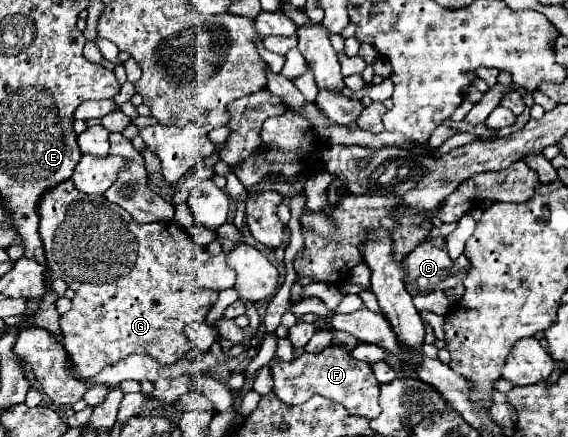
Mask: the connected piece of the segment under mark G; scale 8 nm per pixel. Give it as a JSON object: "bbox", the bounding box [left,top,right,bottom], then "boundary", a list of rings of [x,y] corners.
{"bbox":[38,178,218,378],"boundary":[[[72,178],[42,194],[38,214],[46,264],[54,278],[64,280],[74,290],[72,308],[60,316],[60,328],[64,334],[64,348],[78,376],[92,378],[102,368],[112,366],[130,354],[148,354],[158,364],[170,366],[180,354],[190,350],[184,326],[206,320],[218,292],[196,282],[196,270],[204,266],[210,254],[206,248],[198,246],[182,226],[176,222],[138,224],[128,218],[124,208],[110,204],[104,196],[80,194],[80,190],[72,186]]]}

